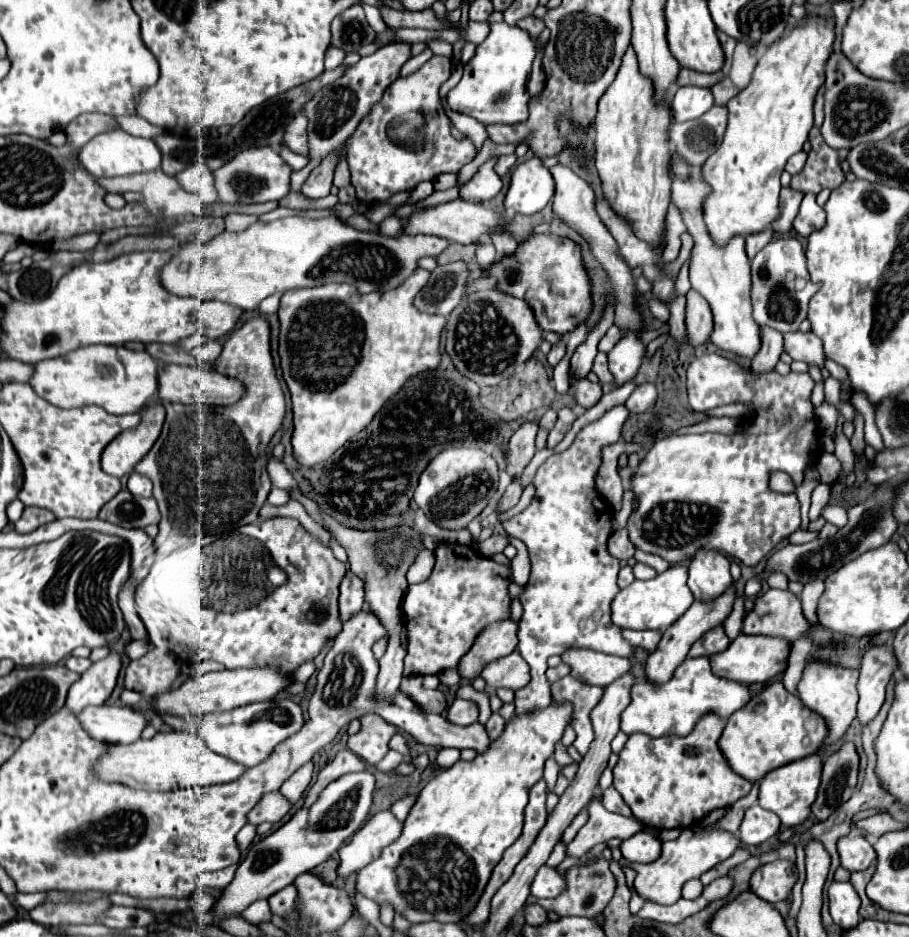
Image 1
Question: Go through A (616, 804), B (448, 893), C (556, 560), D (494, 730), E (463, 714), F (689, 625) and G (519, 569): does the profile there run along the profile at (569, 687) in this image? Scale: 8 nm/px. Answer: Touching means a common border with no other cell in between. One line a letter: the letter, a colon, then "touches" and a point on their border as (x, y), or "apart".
A: apart
B: touches (571, 704)
C: touches (550, 692)
D: apart
E: apart
F: apart
G: apart

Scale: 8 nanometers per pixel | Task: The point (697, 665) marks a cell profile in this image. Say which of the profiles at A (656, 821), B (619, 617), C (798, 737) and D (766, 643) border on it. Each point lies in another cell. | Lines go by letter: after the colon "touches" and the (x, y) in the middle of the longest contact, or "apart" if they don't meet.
A: touches (678, 734)
B: apart
C: touches (740, 708)
D: touches (720, 676)

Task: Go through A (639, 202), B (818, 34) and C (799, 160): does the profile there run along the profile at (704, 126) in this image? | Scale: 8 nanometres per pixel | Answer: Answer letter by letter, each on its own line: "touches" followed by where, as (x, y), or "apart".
A: touches (669, 137)
B: touches (723, 136)
C: apart

